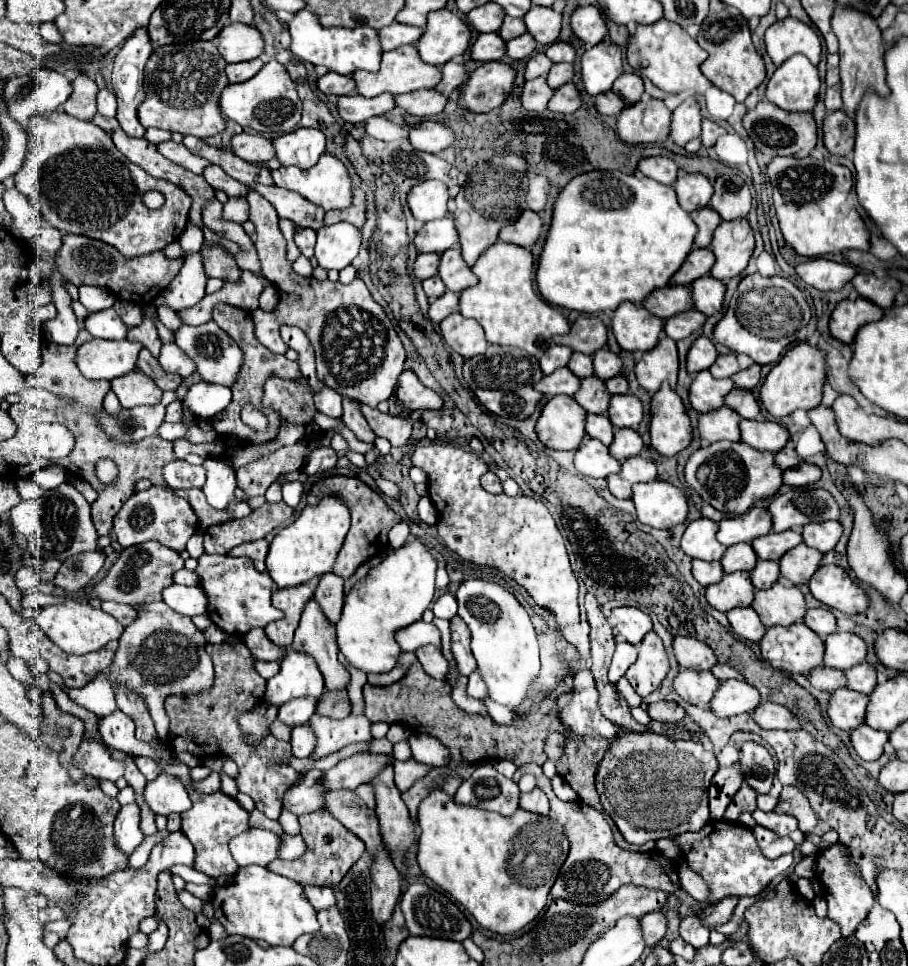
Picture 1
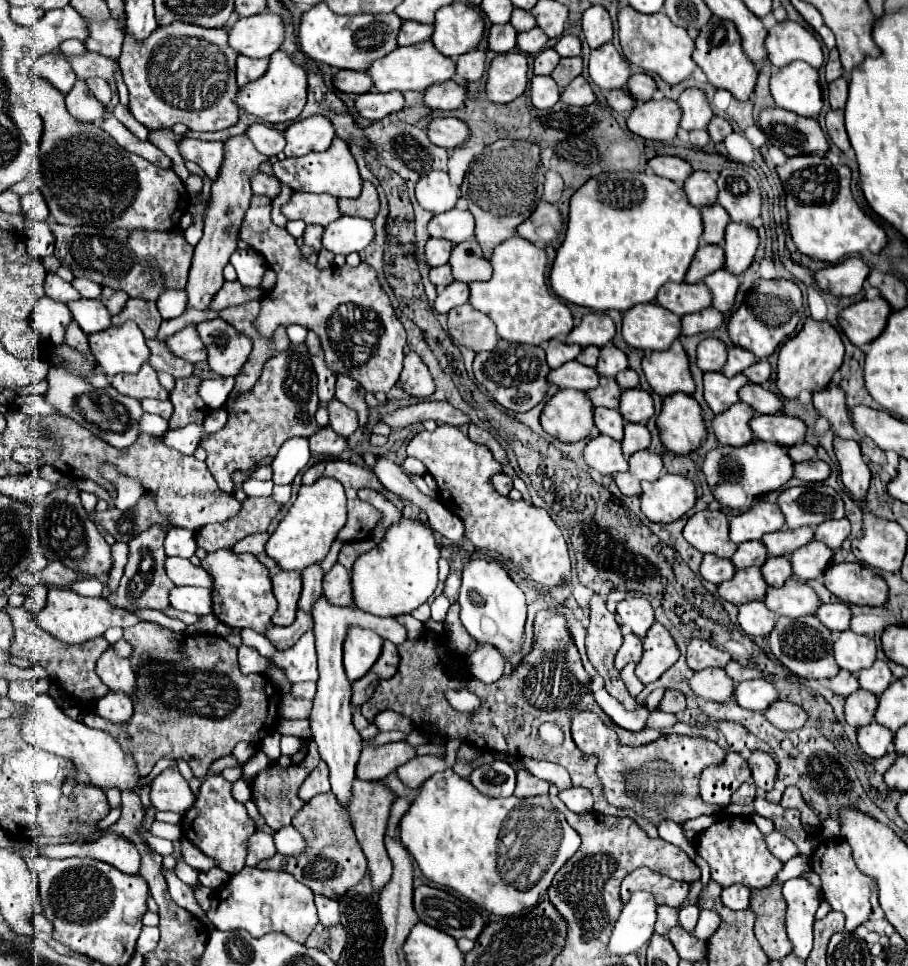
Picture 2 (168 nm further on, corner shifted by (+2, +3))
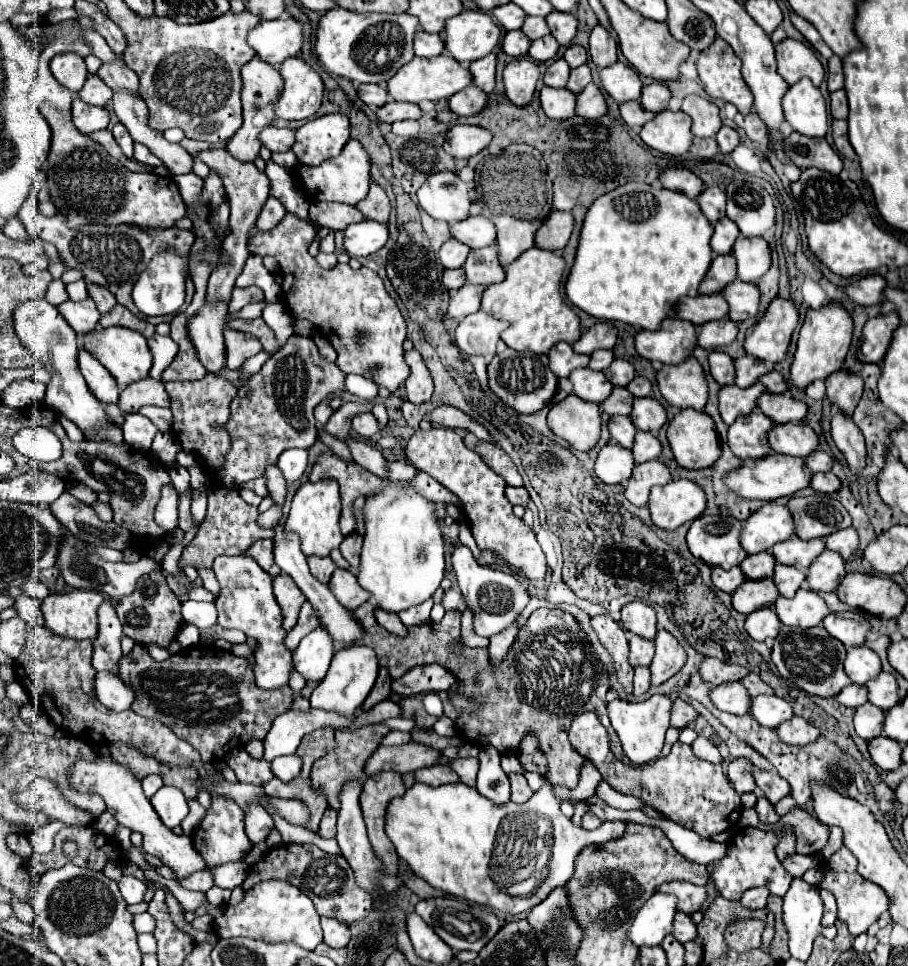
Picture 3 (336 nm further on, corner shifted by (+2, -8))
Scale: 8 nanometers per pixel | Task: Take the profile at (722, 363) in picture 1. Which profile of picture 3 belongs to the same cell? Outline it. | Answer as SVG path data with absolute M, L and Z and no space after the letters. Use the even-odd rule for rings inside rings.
M745 355L741 359L735 359L735 385L737 387L749 387L757 381L757 377L765 375L769 369L763 361Z

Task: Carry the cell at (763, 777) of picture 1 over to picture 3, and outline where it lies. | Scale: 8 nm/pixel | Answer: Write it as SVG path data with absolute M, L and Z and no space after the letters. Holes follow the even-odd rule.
M755 769L753 777L755 777L757 787L763 791L763 795L767 797L767 801L771 801L771 803L777 803L785 795L789 795L789 789L791 789L789 783L783 777L779 777L777 773Z

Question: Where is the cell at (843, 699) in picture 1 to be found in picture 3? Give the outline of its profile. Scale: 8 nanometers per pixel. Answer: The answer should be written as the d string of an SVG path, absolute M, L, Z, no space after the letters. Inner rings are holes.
M865 703L861 707L857 707L855 711L855 717L853 717L853 723L855 723L855 733L865 739L865 741L871 741L873 737L879 737L881 735L881 729L883 729L883 721L885 721L885 713L871 705L871 703Z

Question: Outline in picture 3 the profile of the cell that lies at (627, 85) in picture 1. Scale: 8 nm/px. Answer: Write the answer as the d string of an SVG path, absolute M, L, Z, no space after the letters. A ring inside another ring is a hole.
M651 83L651 85L643 87L639 103L651 113L659 113L659 111L667 109L669 97L671 97L671 93L663 83Z

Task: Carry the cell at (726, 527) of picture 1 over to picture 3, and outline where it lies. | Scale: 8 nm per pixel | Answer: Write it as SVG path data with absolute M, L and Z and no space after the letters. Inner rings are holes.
M765 503L747 521L743 521L739 543L747 553L769 551L775 543L793 537L793 517L785 505Z

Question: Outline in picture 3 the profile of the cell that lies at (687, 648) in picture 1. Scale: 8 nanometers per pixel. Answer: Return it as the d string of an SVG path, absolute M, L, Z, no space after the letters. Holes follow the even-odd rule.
M705 657L705 661L701 661L701 665L699 665L699 675L703 677L705 683L711 683L713 687L727 683L727 681L739 681L747 673L749 671L741 665L729 665L719 659L713 659L713 657L709 657L709 659Z

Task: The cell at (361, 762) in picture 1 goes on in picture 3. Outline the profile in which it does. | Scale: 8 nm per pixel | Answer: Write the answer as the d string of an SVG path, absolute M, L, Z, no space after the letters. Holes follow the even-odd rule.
M409 741L401 747L377 747L377 751L365 763L365 775L373 777L383 771L395 773L413 773L423 767L431 767L441 757L441 751Z

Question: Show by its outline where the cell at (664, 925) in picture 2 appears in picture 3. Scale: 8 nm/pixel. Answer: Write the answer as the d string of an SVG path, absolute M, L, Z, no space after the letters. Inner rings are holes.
M677 913L677 915L675 915L675 921L673 921L673 931L671 931L671 935L673 935L679 943L687 943L687 941L693 941L693 939L695 939L697 927L695 927L695 923L689 919L689 915Z

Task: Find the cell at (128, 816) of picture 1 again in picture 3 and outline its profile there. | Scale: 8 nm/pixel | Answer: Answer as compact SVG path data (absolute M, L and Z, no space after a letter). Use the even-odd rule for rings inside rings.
M123 875L119 881L119 889L121 889L123 899L127 903L141 903L143 901L145 885L139 879L135 879L133 875Z

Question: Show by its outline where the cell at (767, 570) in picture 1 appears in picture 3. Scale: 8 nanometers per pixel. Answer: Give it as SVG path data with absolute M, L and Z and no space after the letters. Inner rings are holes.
M777 563L775 565L775 575L773 575L773 581L779 589L779 593L783 597L793 597L795 591L801 587L801 583L805 581L805 573L801 569L793 569L789 565L781 565Z

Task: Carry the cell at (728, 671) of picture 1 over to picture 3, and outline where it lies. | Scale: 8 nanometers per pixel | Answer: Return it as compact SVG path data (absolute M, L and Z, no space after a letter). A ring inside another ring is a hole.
M749 673L747 677L743 677L741 679L741 683L743 683L743 687L749 691L749 695L751 697L755 697L755 695L761 695L761 693L767 693L767 695L771 695L773 693L773 689L769 687L769 685L765 685L755 673Z

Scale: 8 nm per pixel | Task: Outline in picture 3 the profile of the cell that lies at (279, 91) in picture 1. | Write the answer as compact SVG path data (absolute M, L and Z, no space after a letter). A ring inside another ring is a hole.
M299 57L283 61L279 73L285 81L285 89L275 105L275 117L285 121L313 117L323 97L323 83L319 73L315 73Z

